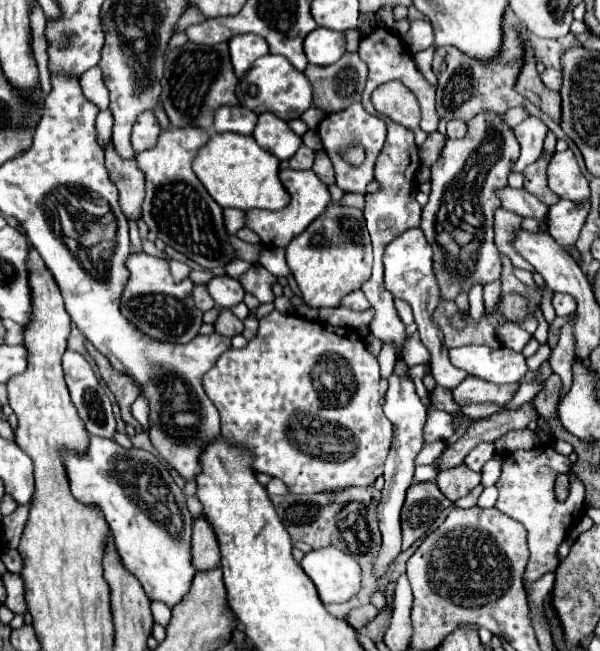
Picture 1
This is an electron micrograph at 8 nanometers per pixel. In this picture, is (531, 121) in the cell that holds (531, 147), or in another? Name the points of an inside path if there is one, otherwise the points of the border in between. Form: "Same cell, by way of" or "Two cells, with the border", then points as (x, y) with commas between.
Same cell, by way of (528, 145)

